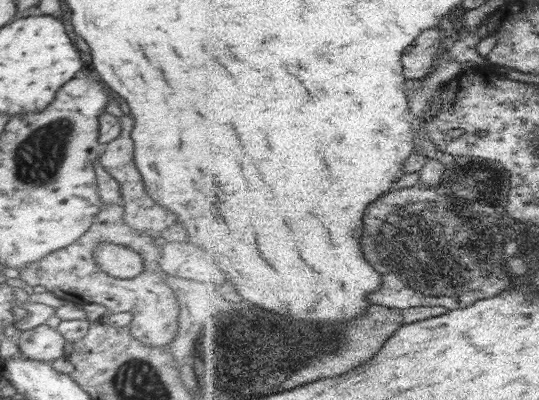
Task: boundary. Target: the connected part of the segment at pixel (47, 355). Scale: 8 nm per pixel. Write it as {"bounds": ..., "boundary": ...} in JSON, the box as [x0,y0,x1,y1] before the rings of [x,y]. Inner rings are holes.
{"bounds":[18,324,66,362],"boundary":[[[47,324],[22,331],[18,345],[23,358],[53,362],[65,356],[66,340],[64,336],[60,335],[56,328]]]}

